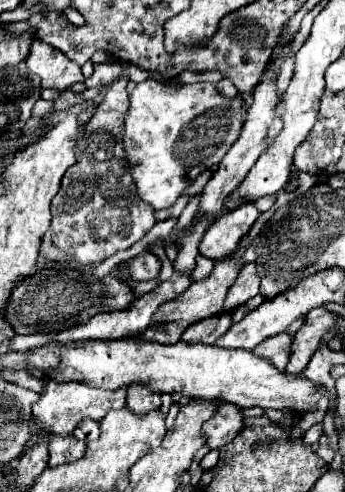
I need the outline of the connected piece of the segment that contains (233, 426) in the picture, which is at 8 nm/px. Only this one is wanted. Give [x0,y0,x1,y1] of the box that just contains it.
[204,402,244,448]

